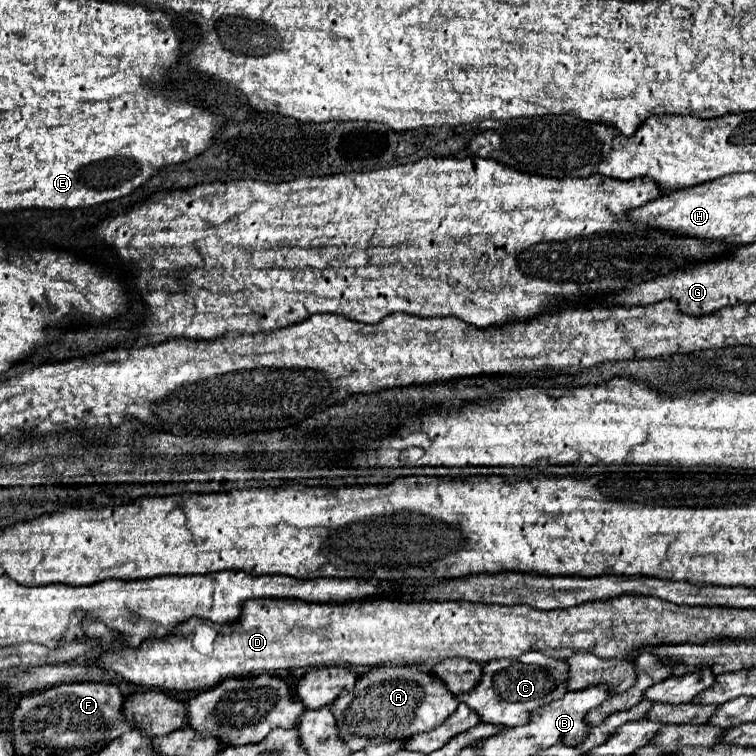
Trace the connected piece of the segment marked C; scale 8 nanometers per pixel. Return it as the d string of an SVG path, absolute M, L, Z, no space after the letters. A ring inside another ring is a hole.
M525 652L519 658L493 660L485 664L485 672L481 676L481 684L469 692L469 696L457 696L461 702L469 704L469 708L477 710L483 722L503 724L503 726L519 726L531 720L531 714L545 704L561 700L569 688L569 664L565 660L557 660L545 656L543 652Z

